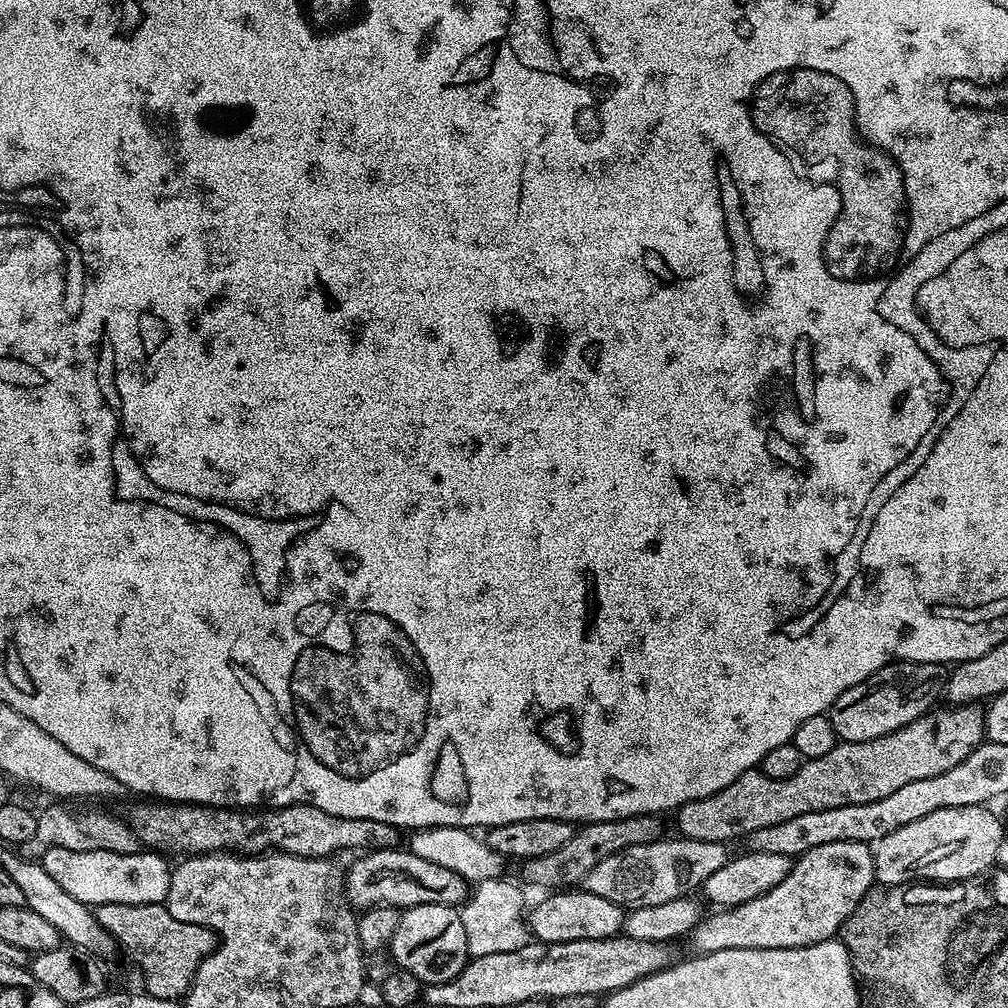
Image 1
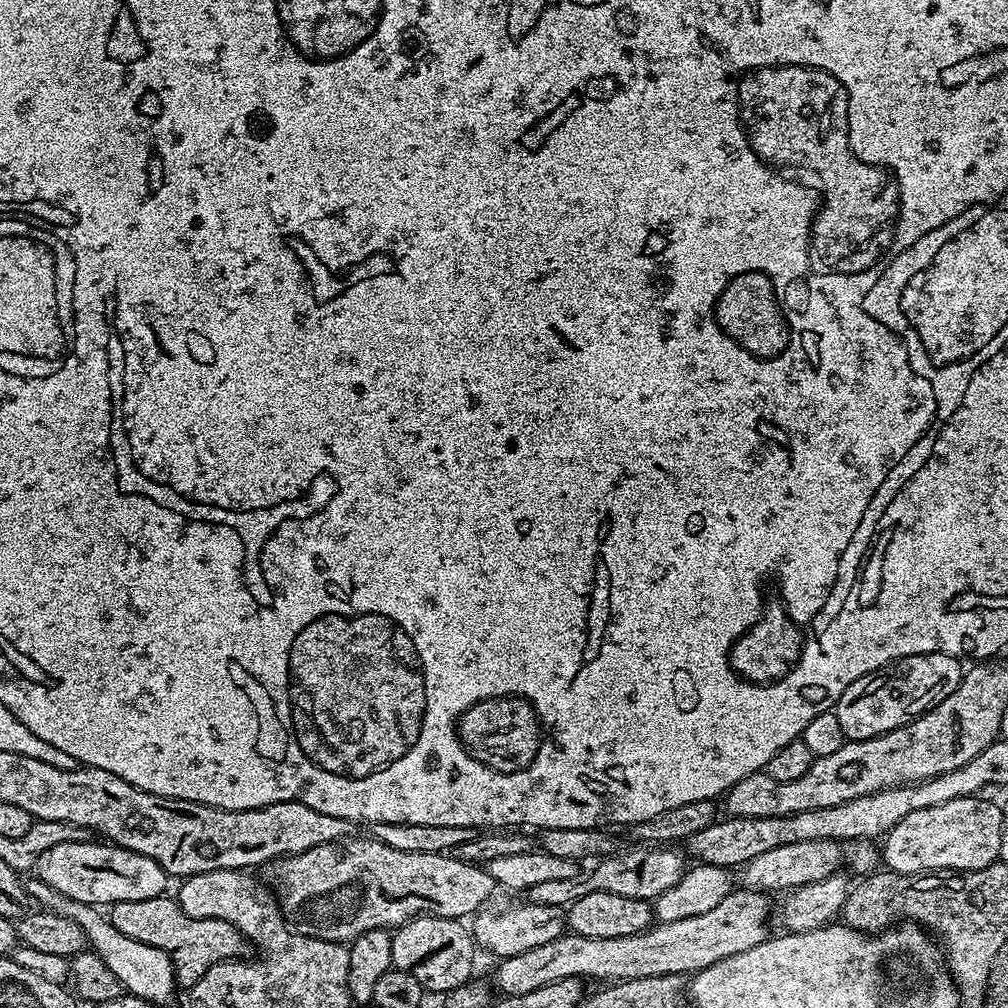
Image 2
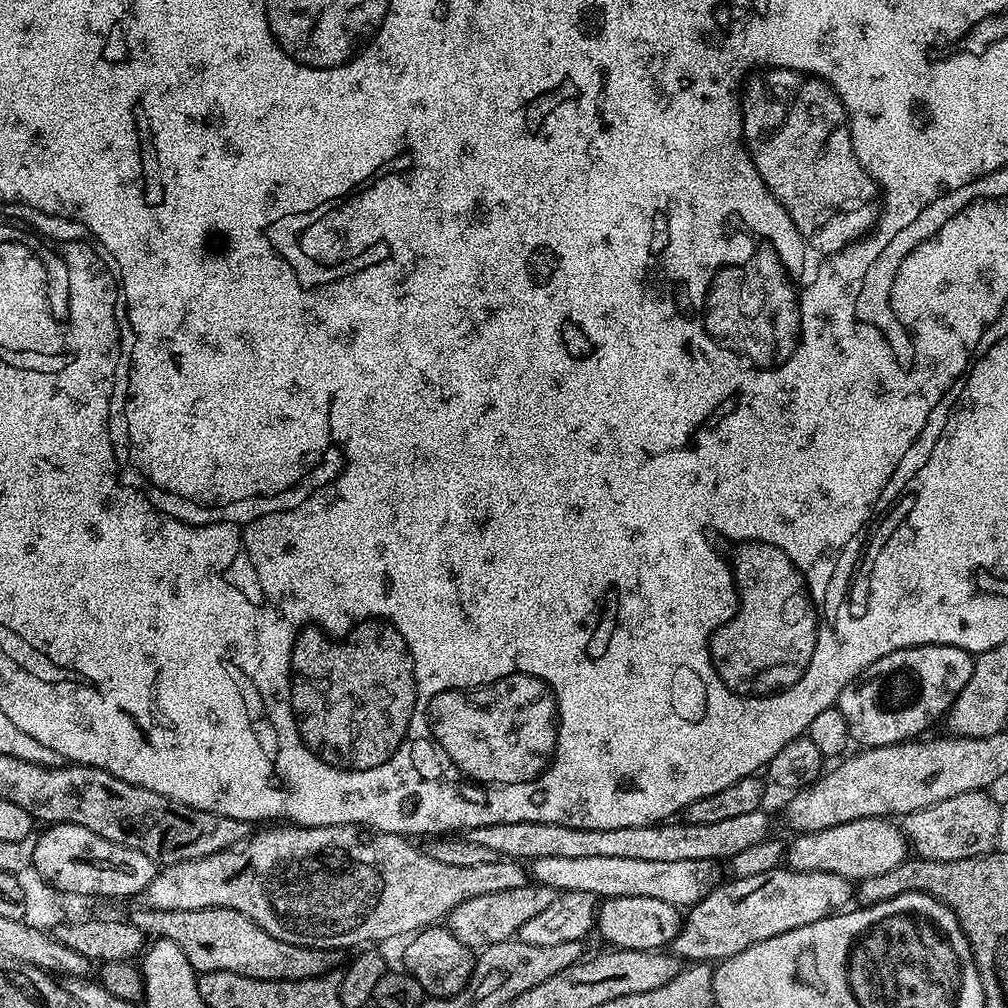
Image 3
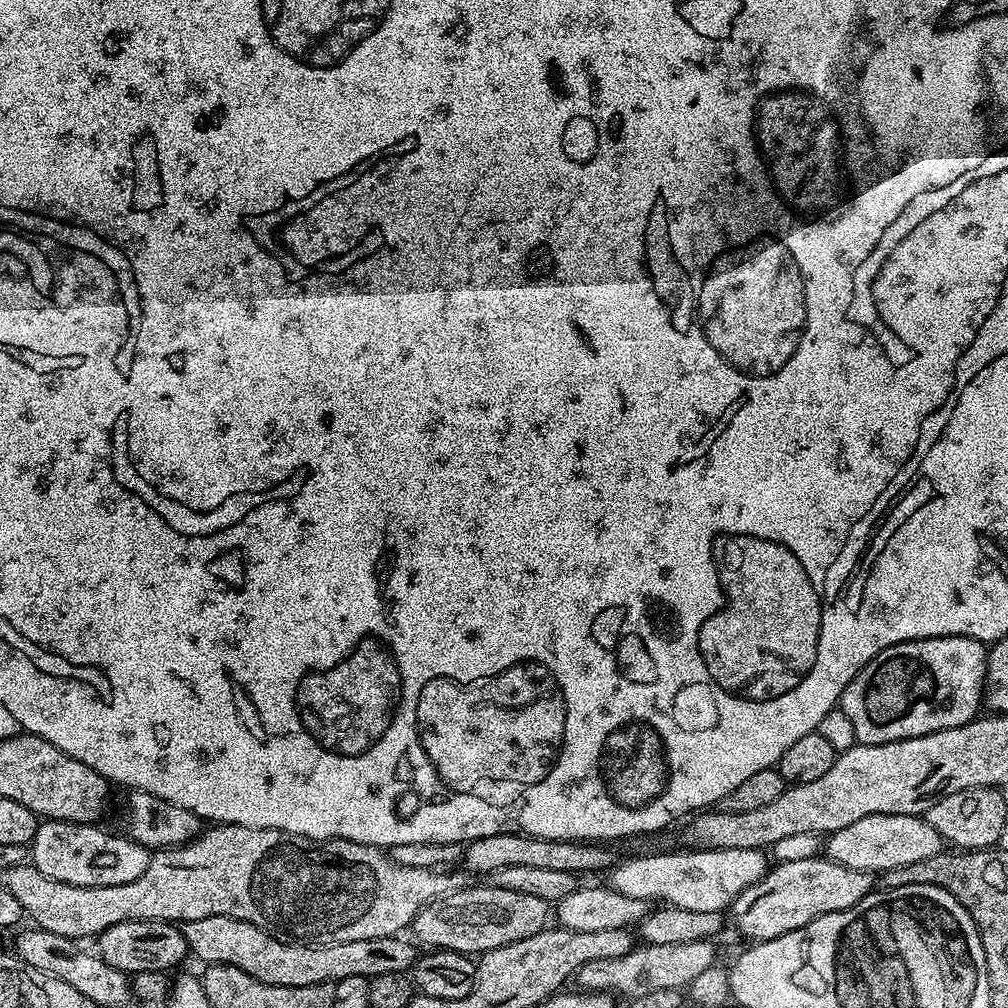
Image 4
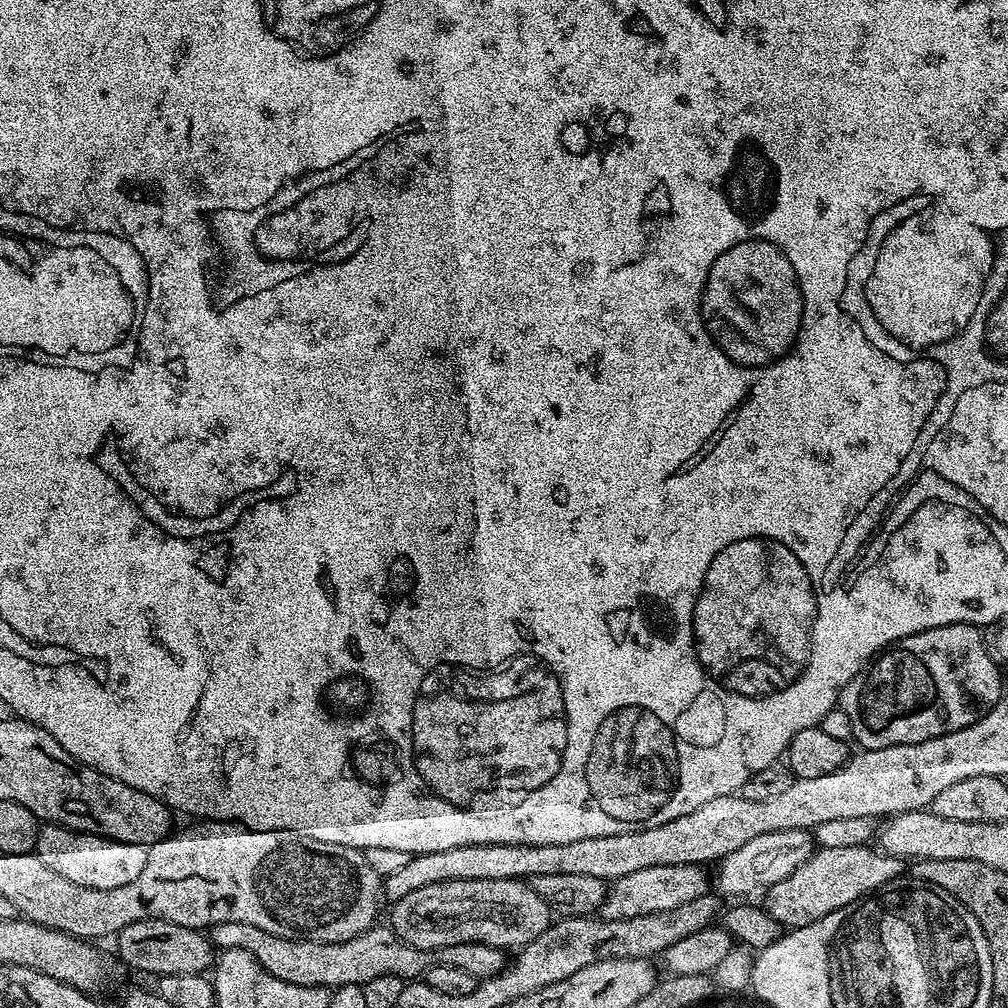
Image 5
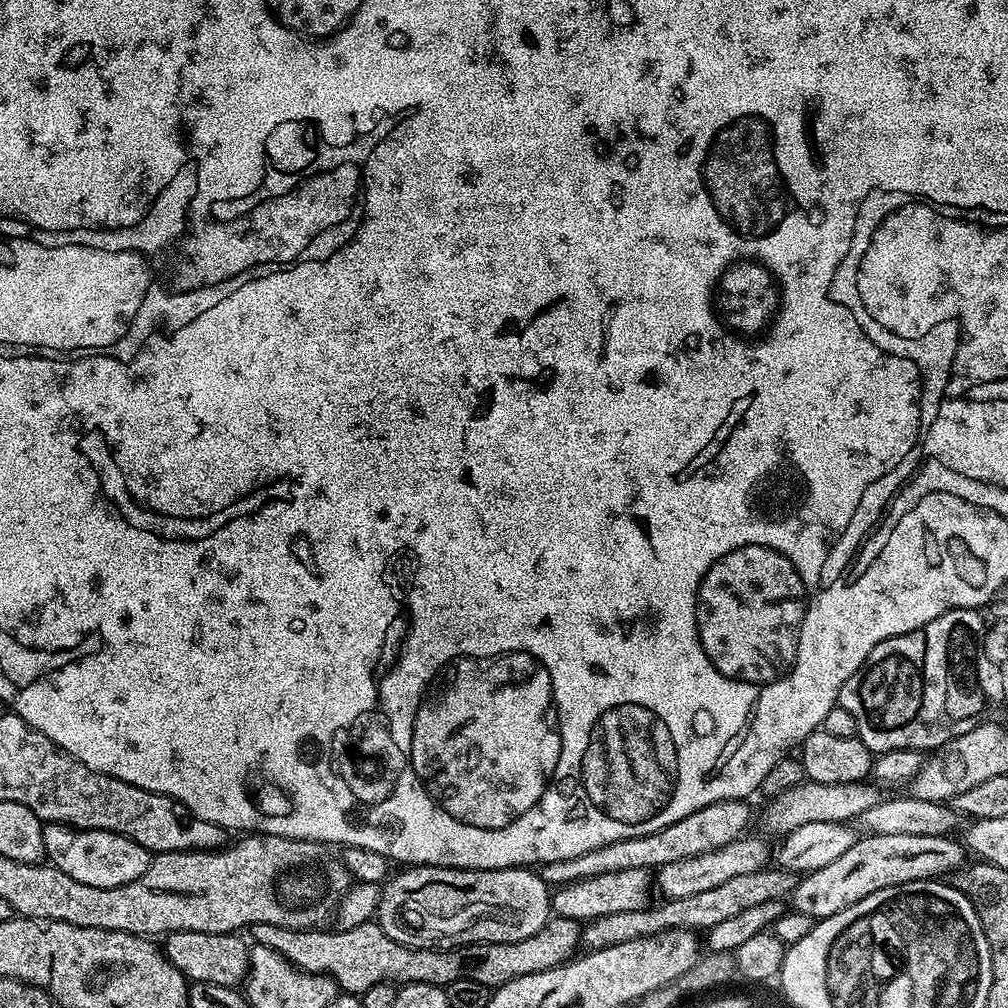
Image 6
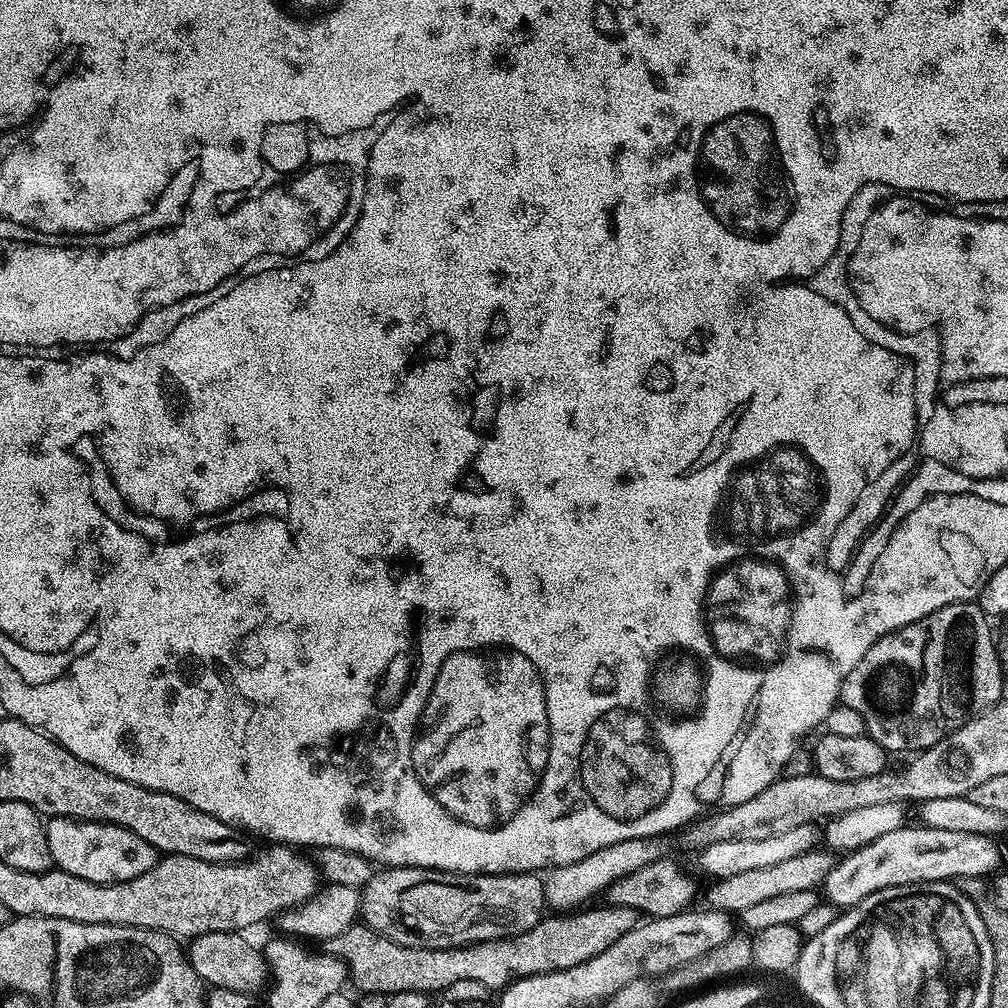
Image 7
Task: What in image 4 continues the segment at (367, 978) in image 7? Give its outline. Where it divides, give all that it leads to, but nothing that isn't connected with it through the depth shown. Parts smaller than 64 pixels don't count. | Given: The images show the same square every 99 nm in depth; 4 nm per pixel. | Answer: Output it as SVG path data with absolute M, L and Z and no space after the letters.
M229 916L185 920L182 931L189 953L205 960L205 965L228 964L232 968L241 968L250 974L250 978L270 986L318 986L335 984L342 978L407 973L418 959L417 945L411 939L403 940L405 937L400 934L386 938L362 938L362 942L297 944L290 940L280 940L250 922Z

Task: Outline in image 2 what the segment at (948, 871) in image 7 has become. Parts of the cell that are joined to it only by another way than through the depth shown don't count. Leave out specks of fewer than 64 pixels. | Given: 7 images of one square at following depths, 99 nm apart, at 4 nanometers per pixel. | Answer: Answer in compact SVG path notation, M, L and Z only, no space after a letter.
M734 890L714 906L714 910L706 910L706 914L694 914L694 918L681 918L679 922L657 923L645 932L630 934L626 938L586 938L575 934L565 934L554 942L546 942L546 946L538 946L534 950L526 950L526 954L514 954L503 957L496 968L495 987L501 988L505 997L518 994L530 994L530 990L538 990L538 986L546 986L550 982L558 982L566 978L574 978L591 982L619 982L634 978L654 978L666 974L678 974L687 977L700 972L703 968L714 966L714 962L722 962L734 954L742 954L764 940L769 939L768 919L772 916L772 904L769 893L751 890Z

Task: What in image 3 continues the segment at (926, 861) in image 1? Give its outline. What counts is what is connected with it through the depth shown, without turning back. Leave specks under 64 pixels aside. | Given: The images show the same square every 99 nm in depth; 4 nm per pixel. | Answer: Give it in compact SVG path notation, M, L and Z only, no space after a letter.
M984 790L954 794L954 798L946 798L934 806L926 806L922 810L903 817L902 831L911 851L921 860L941 860L942 862L954 862L962 858L988 855L997 847L996 839L1000 829L1000 804L992 801L988 795L989 793Z

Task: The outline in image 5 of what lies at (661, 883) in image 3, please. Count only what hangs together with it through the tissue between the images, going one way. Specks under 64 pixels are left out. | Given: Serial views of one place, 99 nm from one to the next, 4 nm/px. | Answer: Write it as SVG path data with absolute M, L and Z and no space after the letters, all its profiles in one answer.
M803 828L782 830L774 834L762 834L759 838L746 842L746 846L734 850L734 854L725 856L715 865L715 891L721 897L736 896L732 898L748 898L751 897L748 896L751 892L763 893L770 886L782 882L782 878L790 878L790 874L794 874L794 870L798 866L802 866L802 862L811 858L813 851L813 833Z

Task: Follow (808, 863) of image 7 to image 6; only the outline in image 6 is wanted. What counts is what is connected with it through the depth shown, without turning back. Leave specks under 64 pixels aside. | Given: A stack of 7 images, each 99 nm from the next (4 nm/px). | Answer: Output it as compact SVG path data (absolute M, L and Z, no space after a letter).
M776 866L767 867L754 874L738 874L738 878L730 878L730 882L721 882L718 886L699 894L690 894L690 898L664 900L647 908L626 910L626 914L606 914L606 918L589 920L582 928L582 944L585 949L595 950L618 946L618 942L634 942L636 938L646 938L675 928L685 928L688 932L707 930L718 926L718 922L735 918L742 914L742 910L750 910L761 902L784 900L796 882L797 877L793 873L785 872Z

